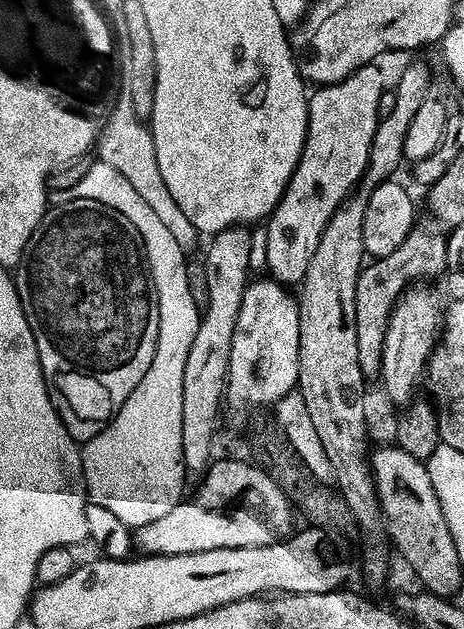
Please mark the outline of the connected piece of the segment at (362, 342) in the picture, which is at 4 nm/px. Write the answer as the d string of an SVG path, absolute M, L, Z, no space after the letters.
M419 218L413 229L404 237L404 245L396 249L396 253L388 253L388 257L380 257L367 262L356 281L356 353L360 353L360 369L367 377L377 376L382 370L382 354L384 353L384 337L388 333L388 321L399 299L406 294L411 285L423 281L434 281L438 274L446 271L446 235L443 228L433 218Z

